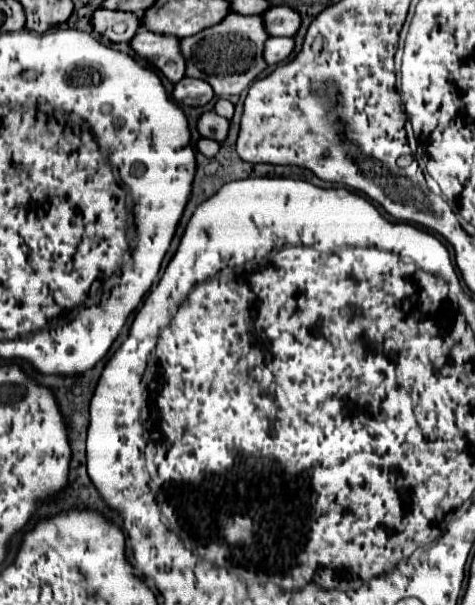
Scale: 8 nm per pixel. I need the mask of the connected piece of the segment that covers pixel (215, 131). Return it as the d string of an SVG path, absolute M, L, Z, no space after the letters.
M214 111L200 115L196 127L198 127L202 137L216 139L218 143L222 143L226 139L226 135L228 135L228 119L218 117Z

